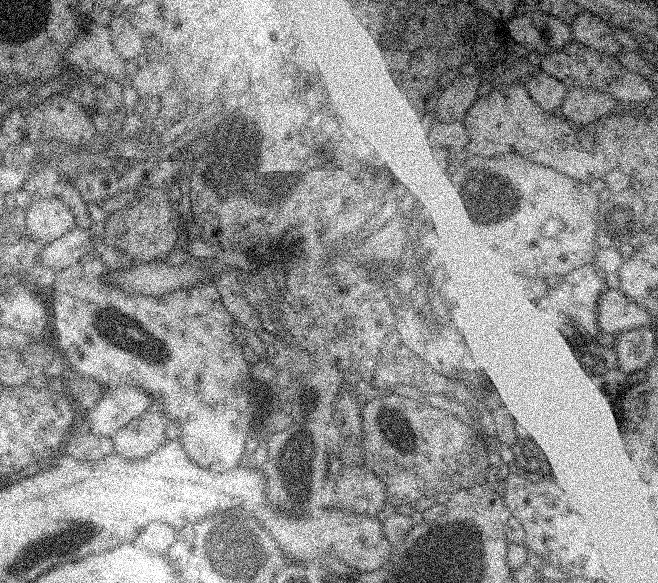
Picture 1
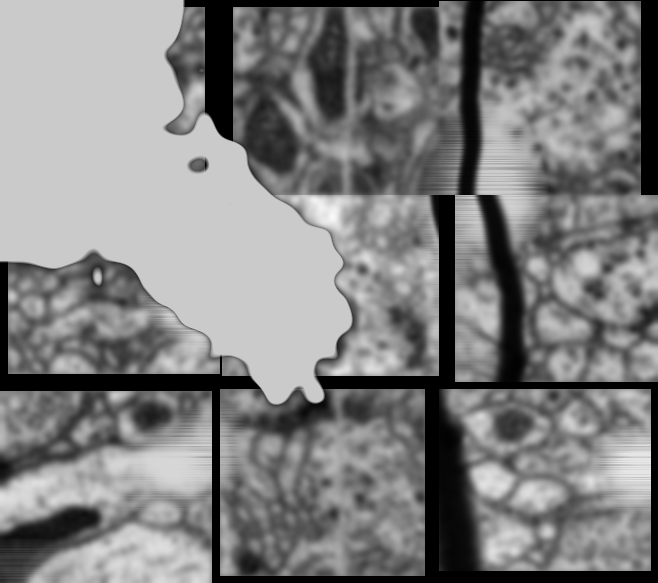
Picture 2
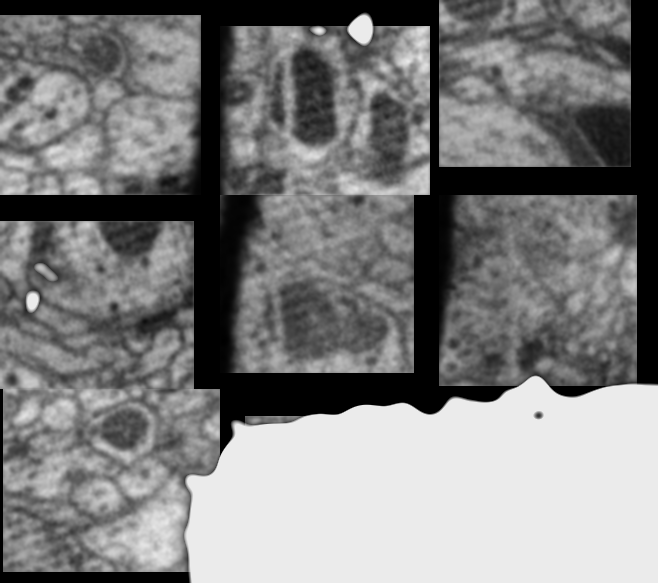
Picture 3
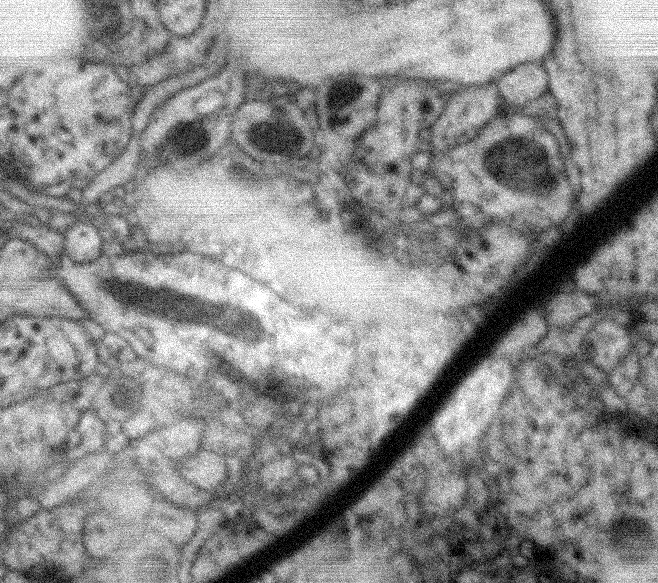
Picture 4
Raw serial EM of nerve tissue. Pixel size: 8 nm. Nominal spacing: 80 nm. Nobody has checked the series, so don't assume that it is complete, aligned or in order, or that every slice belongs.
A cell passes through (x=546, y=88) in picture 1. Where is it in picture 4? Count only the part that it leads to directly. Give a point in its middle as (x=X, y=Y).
(x=176, y=524)

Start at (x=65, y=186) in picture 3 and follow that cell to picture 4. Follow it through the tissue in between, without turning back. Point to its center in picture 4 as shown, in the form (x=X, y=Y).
(x=82, y=242)

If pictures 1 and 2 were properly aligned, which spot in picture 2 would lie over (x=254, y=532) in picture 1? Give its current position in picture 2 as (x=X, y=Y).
(x=291, y=128)

